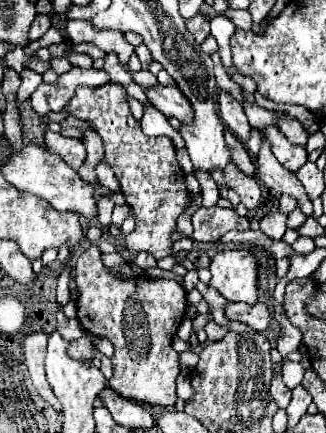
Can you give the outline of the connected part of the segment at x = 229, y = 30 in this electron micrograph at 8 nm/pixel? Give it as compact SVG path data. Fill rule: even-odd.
M213 16L211 18L211 34L215 36L217 44L219 44L219 54L221 54L221 60L225 64L225 68L229 70L233 60L231 60L231 50L229 50L229 40L231 36L235 34L235 26L229 18L225 16Z

